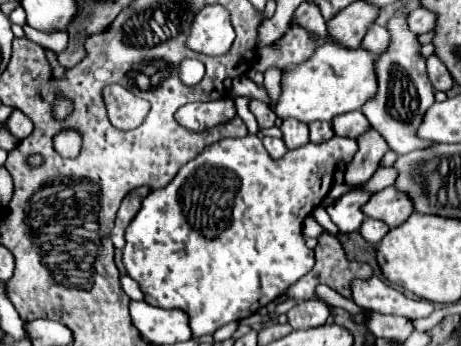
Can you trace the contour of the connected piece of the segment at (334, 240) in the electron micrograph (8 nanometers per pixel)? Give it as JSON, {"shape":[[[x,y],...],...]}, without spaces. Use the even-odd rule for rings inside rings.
{"shape":[[[323,230],[323,234],[317,238],[319,244],[315,246],[315,266],[313,270],[303,276],[301,280],[297,280],[297,284],[293,284],[293,292],[291,296],[295,296],[299,300],[299,288],[303,290],[307,286],[307,294],[315,292],[315,286],[319,284],[327,284],[329,288],[337,290],[339,294],[343,294],[345,298],[351,298],[351,280],[355,278],[371,278],[373,270],[367,262],[355,262],[355,260],[347,260],[347,254],[343,250],[343,244],[339,242],[337,236],[329,234],[327,230]]]}

